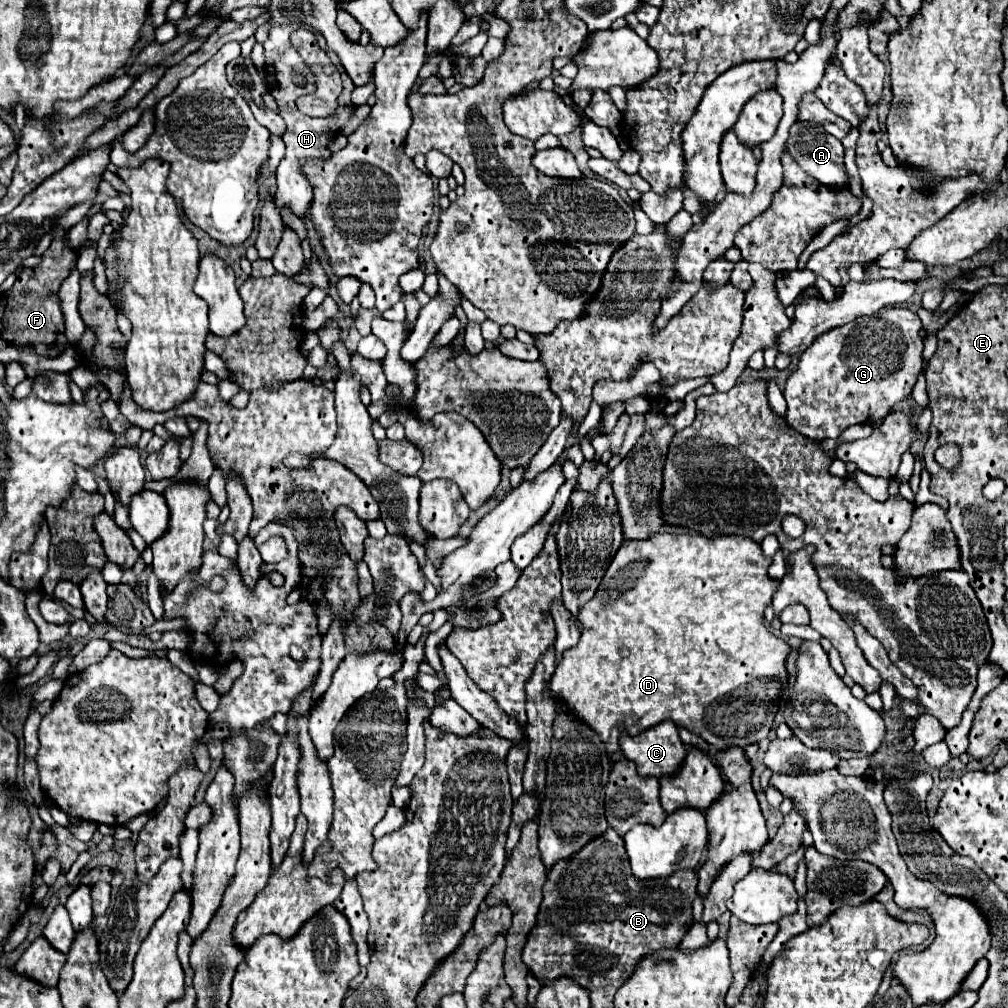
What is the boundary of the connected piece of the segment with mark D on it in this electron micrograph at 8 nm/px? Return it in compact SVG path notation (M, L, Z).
M656 534L646 540L628 540L622 548L616 552L606 576L602 578L602 584L596 592L596 596L580 610L580 620L584 624L580 642L564 652L562 664L556 668L554 676L550 678L550 690L552 696L562 696L568 704L568 708L588 722L606 742L608 754L612 756L618 752L618 738L620 732L626 728L630 734L638 734L662 720L674 720L678 726L688 728L694 734L700 734L708 744L712 744L718 750L724 750L728 746L748 746L758 744L764 740L774 724L774 716L780 706L780 692L788 688L788 672L786 672L786 658L790 654L790 646L768 632L764 624L764 610L772 602L774 592L780 586L780 580L774 580L768 576L768 568L772 564L772 558L762 556L762 548L758 542L746 538L746 536L702 536L702 534Z

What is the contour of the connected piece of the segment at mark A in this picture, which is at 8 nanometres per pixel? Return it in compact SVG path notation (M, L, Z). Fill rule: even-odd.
M798 120L790 128L790 138L786 142L786 150L790 152L790 156L794 156L796 164L804 172L814 176L814 180L826 184L830 190L840 192L840 190L844 190L848 186L848 172L846 172L846 166L844 166L844 146L842 146L842 142L838 138L828 134L822 128L822 124Z

